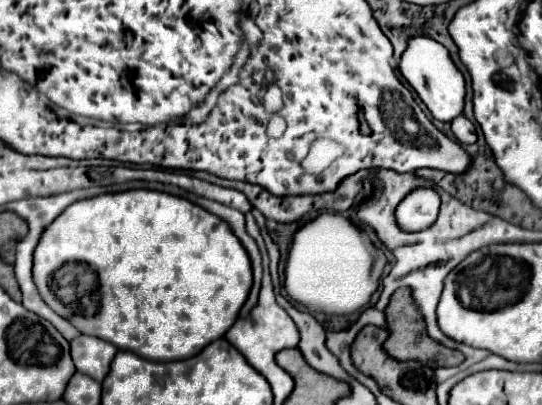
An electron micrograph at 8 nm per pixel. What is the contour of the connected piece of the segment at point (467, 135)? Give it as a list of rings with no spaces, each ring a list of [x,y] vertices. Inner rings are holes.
[[[457,116],[457,118],[451,122],[451,130],[453,130],[455,138],[457,138],[461,144],[473,144],[473,142],[477,140],[475,126],[473,126],[473,122],[469,122],[465,116]]]

